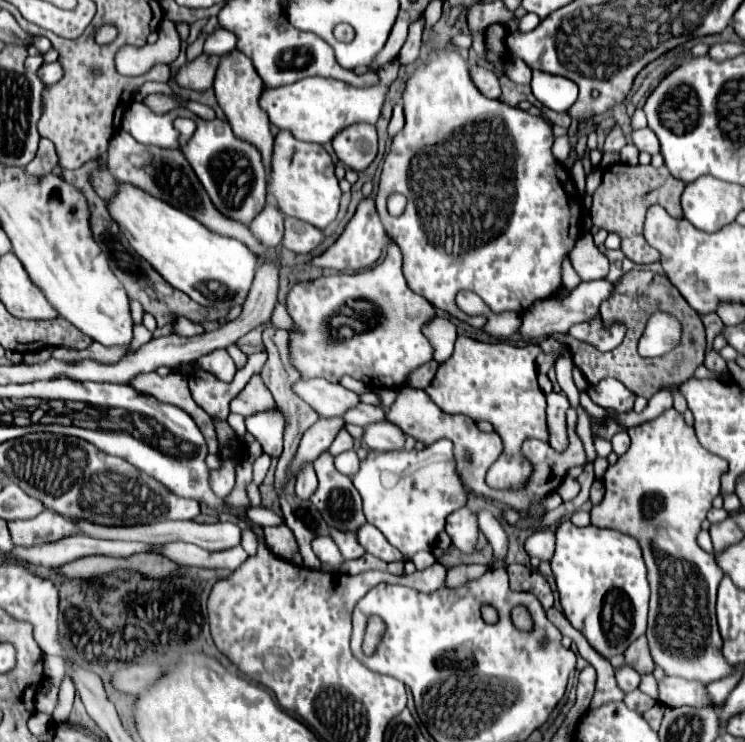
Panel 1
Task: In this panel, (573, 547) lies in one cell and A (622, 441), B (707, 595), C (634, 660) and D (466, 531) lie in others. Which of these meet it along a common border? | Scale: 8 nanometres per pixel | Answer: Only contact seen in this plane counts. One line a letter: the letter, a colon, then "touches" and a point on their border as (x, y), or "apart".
A: apart
B: touches (643, 560)
C: touches (632, 642)
D: apart

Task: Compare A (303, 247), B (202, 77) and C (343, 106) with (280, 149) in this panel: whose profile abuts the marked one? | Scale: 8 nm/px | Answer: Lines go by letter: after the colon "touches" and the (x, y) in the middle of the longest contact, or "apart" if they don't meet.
A: touches (306, 222)
B: apart
C: touches (300, 139)

